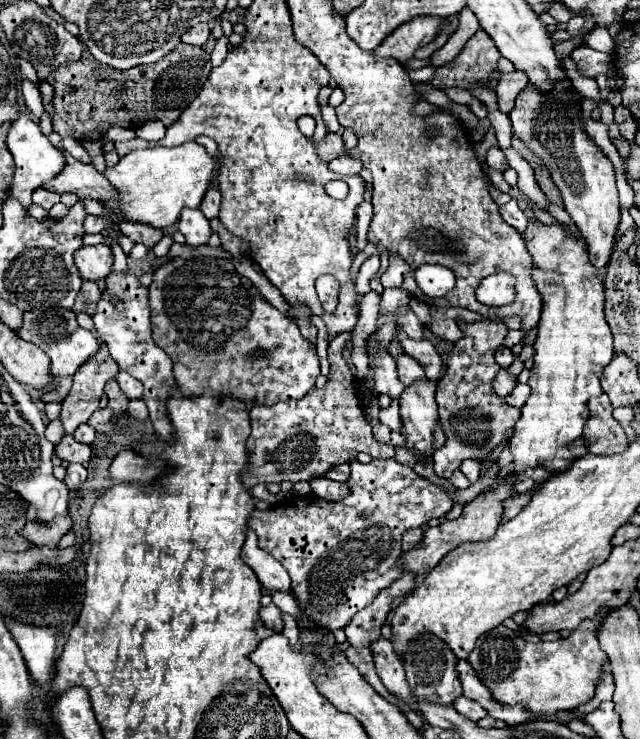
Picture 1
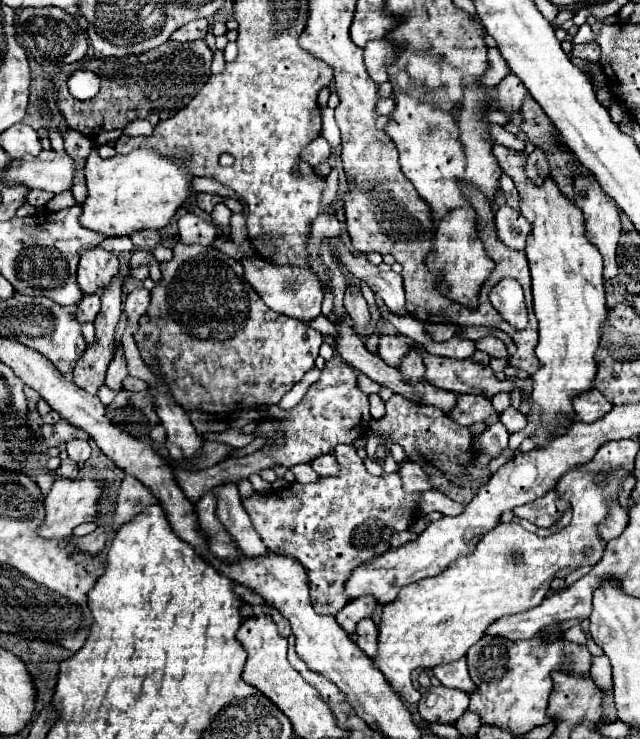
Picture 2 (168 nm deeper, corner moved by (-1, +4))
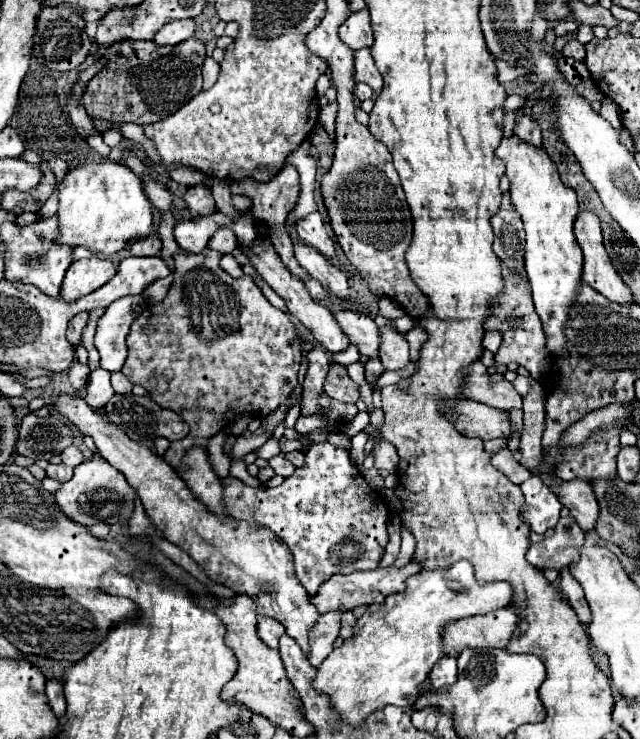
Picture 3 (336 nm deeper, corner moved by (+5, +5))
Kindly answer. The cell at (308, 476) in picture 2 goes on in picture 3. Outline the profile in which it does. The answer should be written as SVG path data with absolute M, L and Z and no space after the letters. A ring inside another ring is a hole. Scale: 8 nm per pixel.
M284 455L272 457L272 459L270 459L270 467L274 469L276 475L282 475L282 477L290 477L290 475L296 471L296 467L294 467Z

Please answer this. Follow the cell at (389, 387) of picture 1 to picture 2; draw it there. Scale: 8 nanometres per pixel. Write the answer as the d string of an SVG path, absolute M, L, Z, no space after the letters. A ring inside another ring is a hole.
M348 286L346 294L344 294L344 308L346 312L352 316L354 320L354 328L358 332L358 336L362 338L362 330L370 324L370 312L368 312L368 304L360 292L358 286Z

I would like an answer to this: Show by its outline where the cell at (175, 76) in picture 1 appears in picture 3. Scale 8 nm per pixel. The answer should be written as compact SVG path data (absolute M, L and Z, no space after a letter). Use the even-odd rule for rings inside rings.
M128 39L110 45L102 59L106 59L104 67L88 81L88 89L80 99L92 119L150 125L166 119L202 91L202 63L206 59L206 47L198 39L186 39L178 45Z

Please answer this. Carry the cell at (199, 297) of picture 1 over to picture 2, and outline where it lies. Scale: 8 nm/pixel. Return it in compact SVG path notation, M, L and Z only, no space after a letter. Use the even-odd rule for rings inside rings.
M174 246L174 258L160 264L162 280L152 290L152 300L134 332L142 360L168 384L172 396L184 410L208 414L234 414L252 406L274 406L292 390L302 376L314 368L322 334L300 320L266 308L262 298L242 276L242 266L214 246Z

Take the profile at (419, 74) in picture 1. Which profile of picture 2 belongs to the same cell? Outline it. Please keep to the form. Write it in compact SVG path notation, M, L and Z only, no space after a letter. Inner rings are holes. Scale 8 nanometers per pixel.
M382 38L382 40L372 40L370 44L366 44L364 48L364 64L366 70L370 74L370 78L376 84L382 84L388 80L388 72L386 72L386 62L392 62L396 56L396 46L390 44L390 40Z

